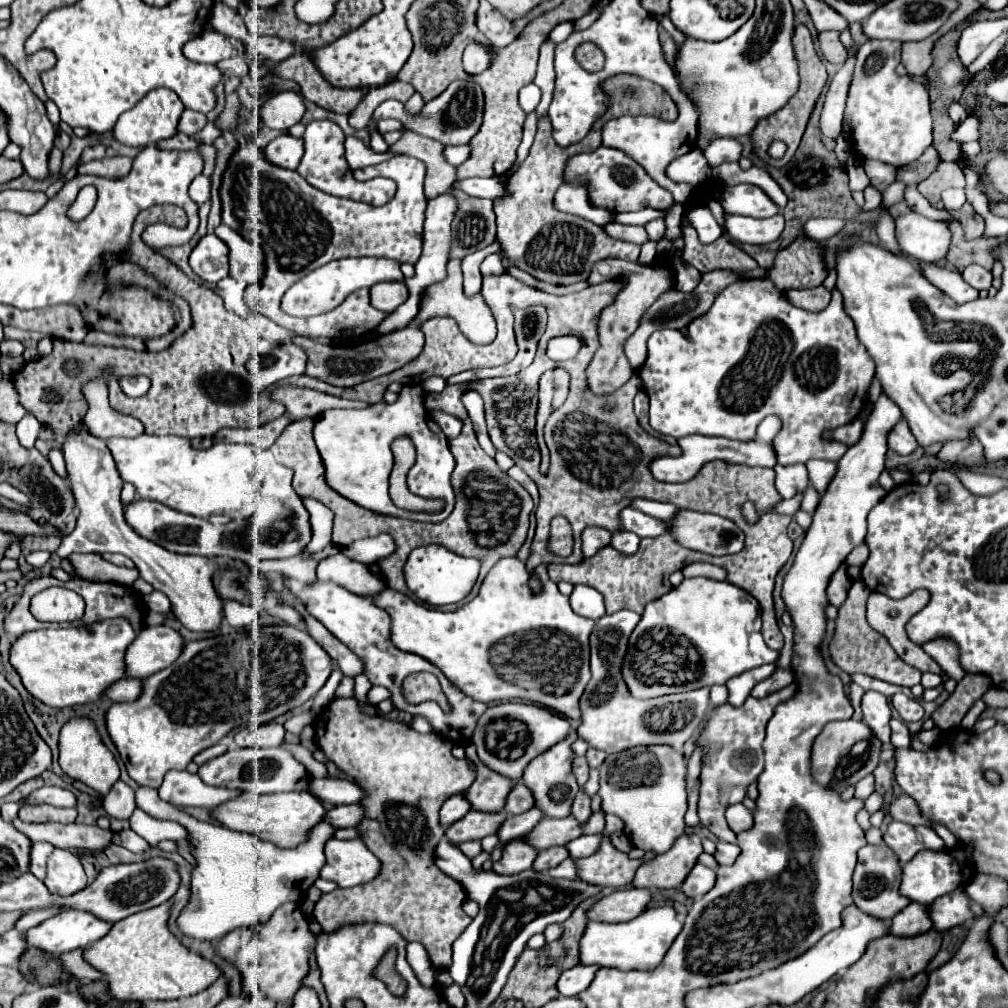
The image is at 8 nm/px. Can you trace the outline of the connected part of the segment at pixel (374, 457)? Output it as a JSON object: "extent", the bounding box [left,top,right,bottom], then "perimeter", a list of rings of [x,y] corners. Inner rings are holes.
{"extent":[313,385,455,523],"perimeter":[[[405,385],[395,403],[377,403],[365,409],[329,409],[323,411],[313,425],[313,437],[319,449],[319,455],[325,465],[325,481],[341,497],[353,501],[355,505],[369,509],[381,515],[393,515],[411,521],[441,523],[445,521],[455,507],[455,491],[451,487],[451,473],[455,469],[453,455],[449,451],[449,441],[441,427],[427,417],[423,409],[423,387]],[[399,435],[409,435],[415,439],[417,459],[407,473],[407,487],[419,497],[445,499],[447,507],[443,513],[411,513],[395,507],[389,497],[389,477],[395,465],[391,453],[391,443]]]}

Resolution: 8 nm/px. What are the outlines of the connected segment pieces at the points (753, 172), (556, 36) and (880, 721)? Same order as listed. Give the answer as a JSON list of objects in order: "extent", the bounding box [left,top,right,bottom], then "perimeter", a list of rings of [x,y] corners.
[{"extent":[741,167,787,211],"perimeter":[[[751,167],[749,171],[745,171],[745,177],[741,177],[741,183],[753,183],[757,187],[761,187],[769,199],[773,199],[773,203],[777,203],[777,207],[783,211],[787,205],[787,197],[781,191],[781,187],[771,179],[771,175],[767,173],[767,169],[763,167]]]},{"extent":[549,21,573,45],"perimeter":[[[567,21],[567,23],[561,23],[561,25],[557,25],[551,33],[549,33],[549,39],[557,45],[557,43],[561,43],[561,41],[565,41],[569,35],[573,33],[573,25],[571,25],[571,21]]]},{"extent":[861,691,891,745],"perimeter":[[[867,691],[863,695],[861,701],[861,709],[863,709],[863,721],[871,727],[873,735],[887,745],[889,737],[891,737],[891,729],[889,729],[889,719],[891,719],[891,707],[889,701],[875,693],[875,691]]]}]

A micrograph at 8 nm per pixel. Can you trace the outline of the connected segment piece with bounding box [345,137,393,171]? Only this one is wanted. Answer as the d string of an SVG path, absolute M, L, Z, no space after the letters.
M347 137L345 139L345 151L347 151L347 163L353 171L361 169L361 167L381 163L381 161L387 161L387 159L393 157L389 153L375 153L371 147L363 145L363 141L357 139L357 137Z

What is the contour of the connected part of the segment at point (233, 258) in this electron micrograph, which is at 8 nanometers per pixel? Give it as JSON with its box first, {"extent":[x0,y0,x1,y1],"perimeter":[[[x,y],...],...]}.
{"extent":[215,225,261,283],"perimeter":[[[219,225],[215,235],[229,247],[229,276],[245,283],[255,283],[261,279],[261,249],[243,239],[237,231],[227,225]]]}

